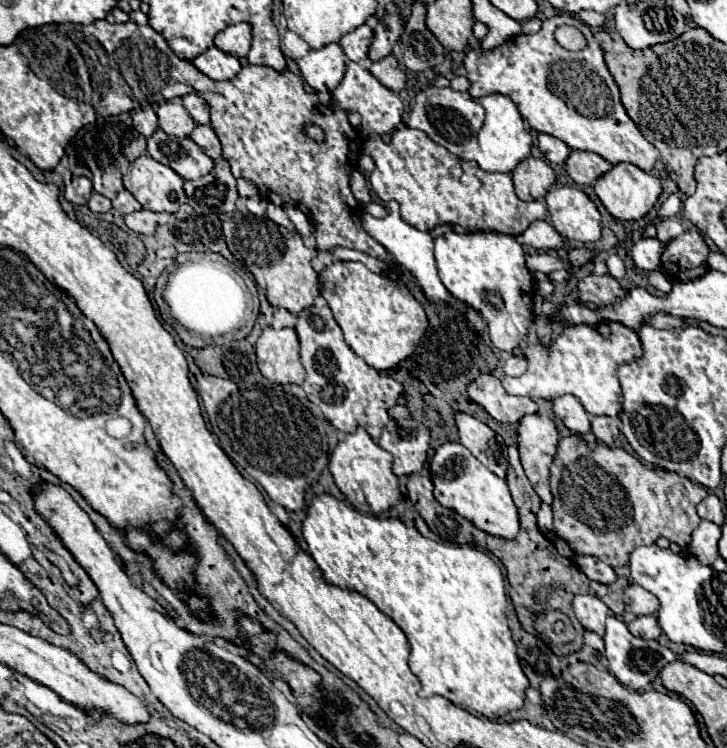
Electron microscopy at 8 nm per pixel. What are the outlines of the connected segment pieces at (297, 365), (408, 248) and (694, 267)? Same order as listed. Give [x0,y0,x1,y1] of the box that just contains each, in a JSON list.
[[257,328,305,384],[363,200,449,304],[661,230,709,280]]

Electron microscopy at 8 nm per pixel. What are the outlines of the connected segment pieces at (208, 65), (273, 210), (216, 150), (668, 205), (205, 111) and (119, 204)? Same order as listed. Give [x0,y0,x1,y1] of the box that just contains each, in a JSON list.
[[193,48,241,80],[265,202,295,232],[191,126,223,162],[658,190,683,218],[183,94,209,124],[113,190,141,214]]

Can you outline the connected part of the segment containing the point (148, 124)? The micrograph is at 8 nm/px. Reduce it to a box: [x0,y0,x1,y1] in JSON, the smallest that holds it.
[131,106,159,138]

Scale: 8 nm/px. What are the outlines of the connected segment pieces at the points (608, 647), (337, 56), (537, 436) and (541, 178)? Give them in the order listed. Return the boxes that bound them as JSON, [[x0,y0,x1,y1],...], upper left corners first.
[[603,614,679,690],[297,44,345,92],[517,414,557,504],[513,158,555,200]]

